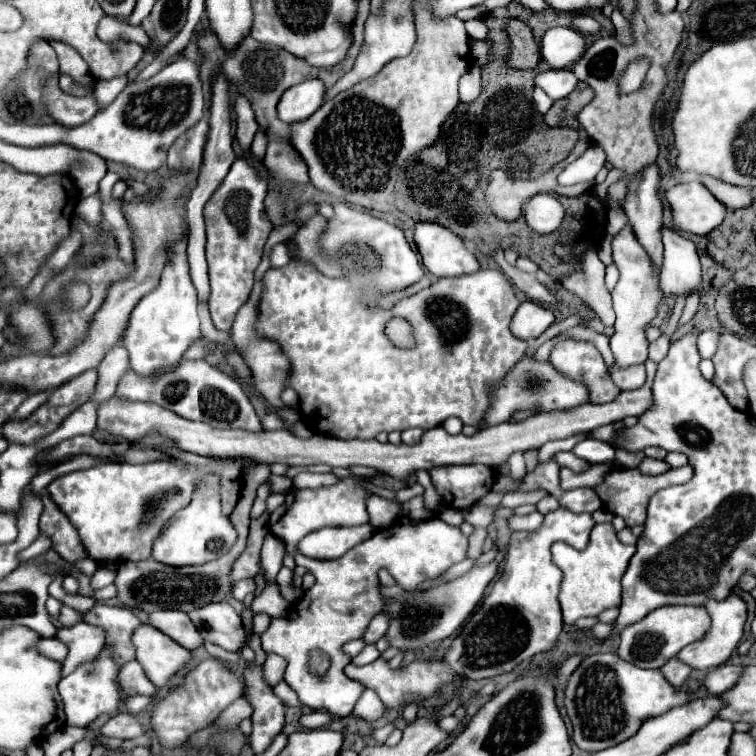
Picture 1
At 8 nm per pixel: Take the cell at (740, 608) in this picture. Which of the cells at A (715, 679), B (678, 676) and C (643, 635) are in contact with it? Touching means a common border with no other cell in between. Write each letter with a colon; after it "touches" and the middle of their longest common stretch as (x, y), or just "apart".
A: touches (718, 665)
B: touches (684, 662)
C: touches (704, 632)

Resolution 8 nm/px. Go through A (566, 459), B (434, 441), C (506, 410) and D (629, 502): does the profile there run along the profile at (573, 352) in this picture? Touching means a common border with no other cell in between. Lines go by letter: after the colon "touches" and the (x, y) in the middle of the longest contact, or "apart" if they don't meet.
A: apart
B: touches (604, 402)
C: touches (570, 379)
D: apart

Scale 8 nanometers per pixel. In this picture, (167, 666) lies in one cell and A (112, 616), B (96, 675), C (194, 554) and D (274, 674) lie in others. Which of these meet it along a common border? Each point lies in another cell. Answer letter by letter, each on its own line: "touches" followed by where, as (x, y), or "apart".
A: touches (132, 639)
B: apart
C: apart
D: apart

